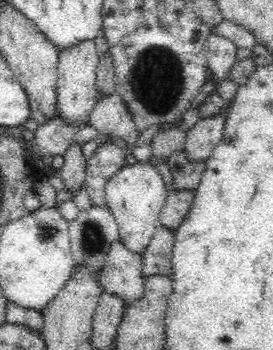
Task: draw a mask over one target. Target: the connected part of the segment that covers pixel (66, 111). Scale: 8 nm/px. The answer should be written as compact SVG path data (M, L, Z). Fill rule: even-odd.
M89 39L89 41L81 41L77 45L71 45L69 49L63 49L58 53L56 93L58 94L57 105L60 117L70 123L85 127L89 123L89 113L91 113L99 94L96 83L96 69L100 59L99 51L94 39Z

